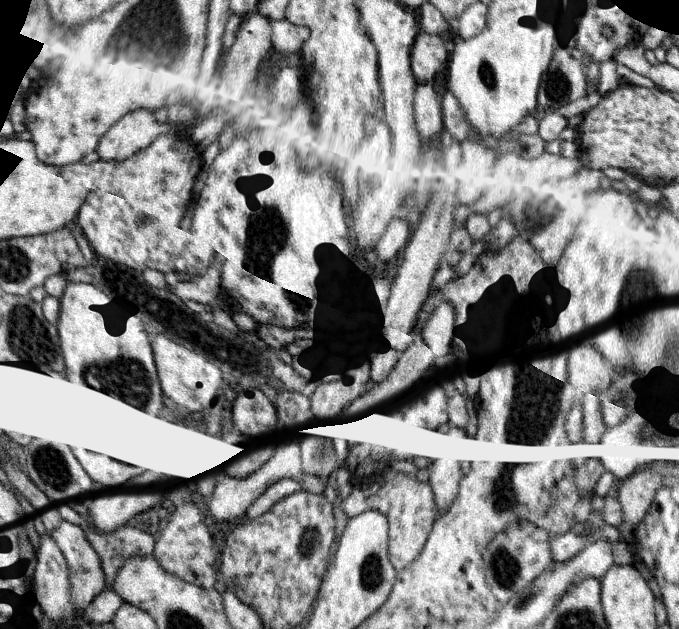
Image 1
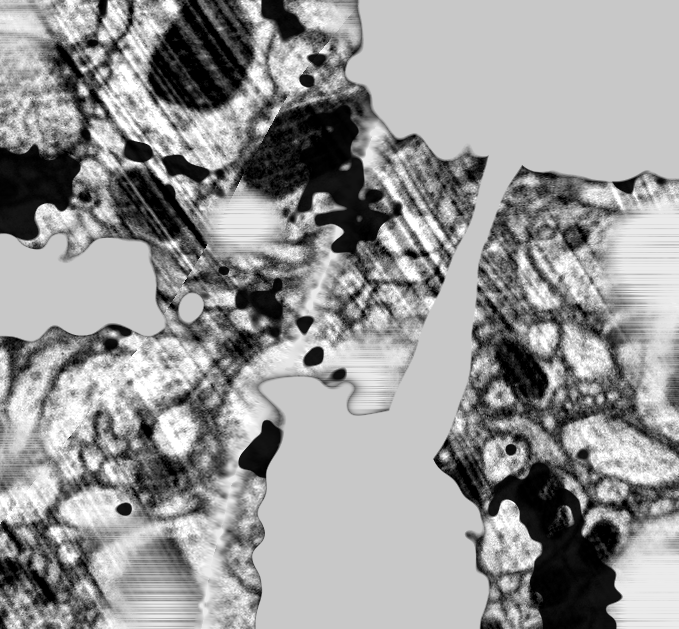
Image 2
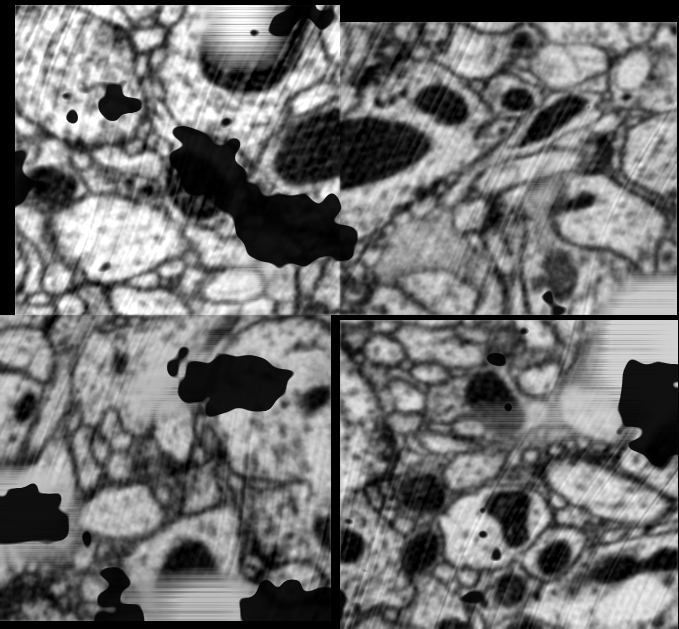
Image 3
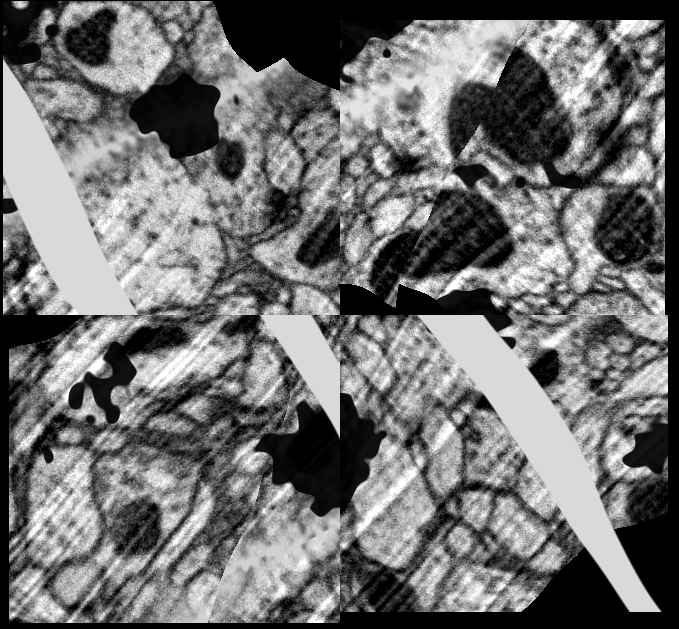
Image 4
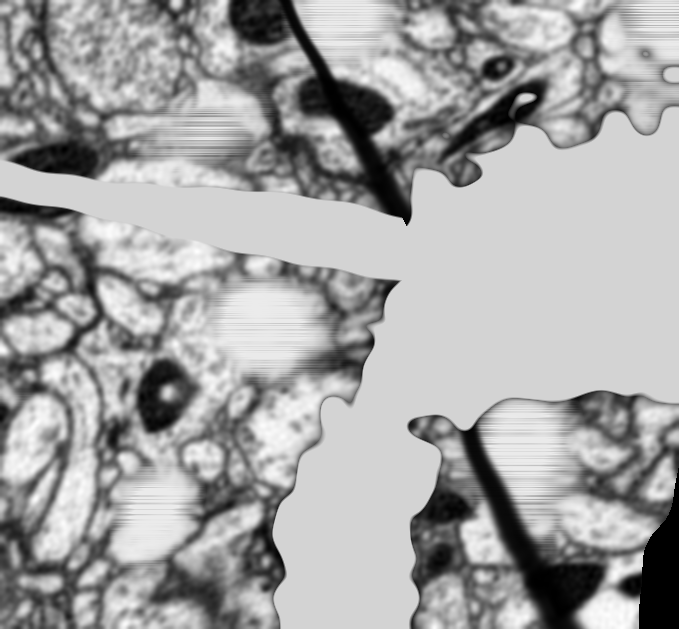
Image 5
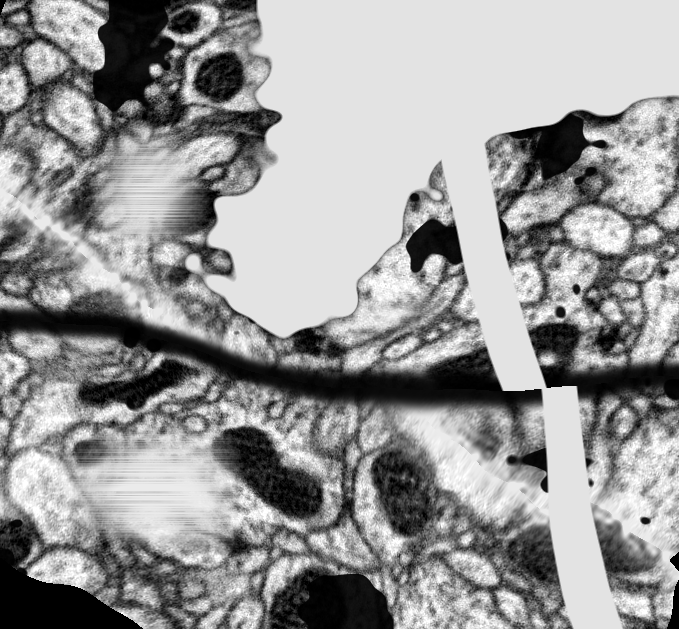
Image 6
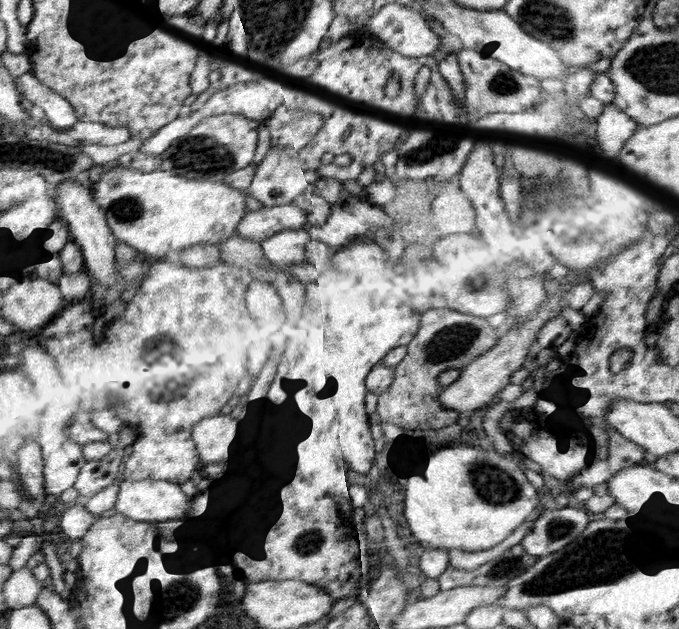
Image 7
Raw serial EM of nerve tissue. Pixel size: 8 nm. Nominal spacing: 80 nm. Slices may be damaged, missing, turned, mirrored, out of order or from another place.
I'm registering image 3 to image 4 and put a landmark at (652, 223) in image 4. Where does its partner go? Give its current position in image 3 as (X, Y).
(186, 213)

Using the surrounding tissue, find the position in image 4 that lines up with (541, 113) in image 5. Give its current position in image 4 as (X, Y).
(19, 614)

